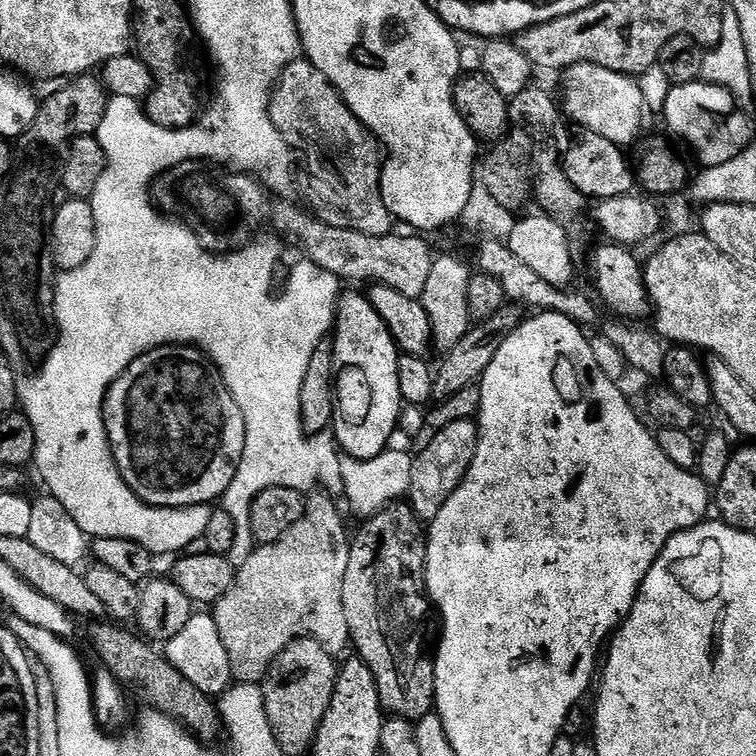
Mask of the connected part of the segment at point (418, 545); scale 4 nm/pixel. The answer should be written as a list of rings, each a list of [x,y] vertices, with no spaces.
[[[395,502],[381,509],[373,516],[363,521],[360,533],[351,537],[348,549],[350,550],[350,562],[346,562],[346,578],[342,578],[342,610],[346,610],[346,626],[348,627],[348,638],[351,647],[356,648],[355,655],[366,666],[370,666],[370,674],[374,674],[374,682],[378,686],[378,698],[380,706],[389,717],[397,716],[403,720],[413,722],[433,715],[436,707],[436,666],[431,655],[424,653],[424,619],[430,612],[430,597],[424,587],[424,571],[426,570],[426,554],[428,553],[428,538],[426,528],[421,521],[416,519],[416,511],[412,509],[411,503]]]

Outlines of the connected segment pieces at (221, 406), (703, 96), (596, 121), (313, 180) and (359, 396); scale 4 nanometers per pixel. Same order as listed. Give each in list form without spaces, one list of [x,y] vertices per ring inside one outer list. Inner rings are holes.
[[[169,346],[166,348],[155,348],[147,352],[145,356],[139,356],[133,364],[119,376],[108,389],[104,399],[104,426],[108,435],[108,444],[112,447],[112,456],[116,460],[116,468],[120,476],[126,482],[131,492],[151,508],[196,508],[199,504],[208,504],[211,500],[219,501],[228,489],[229,483],[234,482],[234,474],[242,462],[242,454],[246,446],[246,434],[244,433],[244,419],[234,402],[231,392],[220,379],[220,373],[206,359],[203,352],[191,346]]]
[[[697,82],[677,84],[669,89],[668,97],[664,100],[664,120],[672,124],[672,132],[678,139],[685,140],[696,151],[704,168],[730,162],[730,158],[734,158],[753,143],[749,113],[724,88]]]
[[[579,64],[567,69],[563,73],[564,100],[562,96],[562,111],[569,121],[584,127],[585,133],[601,136],[610,142],[621,146],[629,146],[640,136],[640,127],[644,124],[644,92],[636,85],[637,81],[626,74],[618,74],[612,70],[606,70],[602,66],[593,64]]]
[[[297,58],[276,81],[268,111],[278,134],[288,143],[293,153],[304,163],[304,196],[312,203],[311,211],[317,220],[330,226],[349,228],[358,234],[387,236],[393,231],[394,217],[388,212],[380,189],[382,171],[382,144],[346,106],[338,90],[306,58]]]
[[[345,291],[341,295],[336,306],[335,336],[336,340],[331,341],[336,394],[332,419],[334,439],[345,457],[374,459],[393,443],[392,431],[400,420],[402,401],[398,390],[398,362],[402,353],[386,322],[378,318],[378,310],[374,310],[363,291]]]

